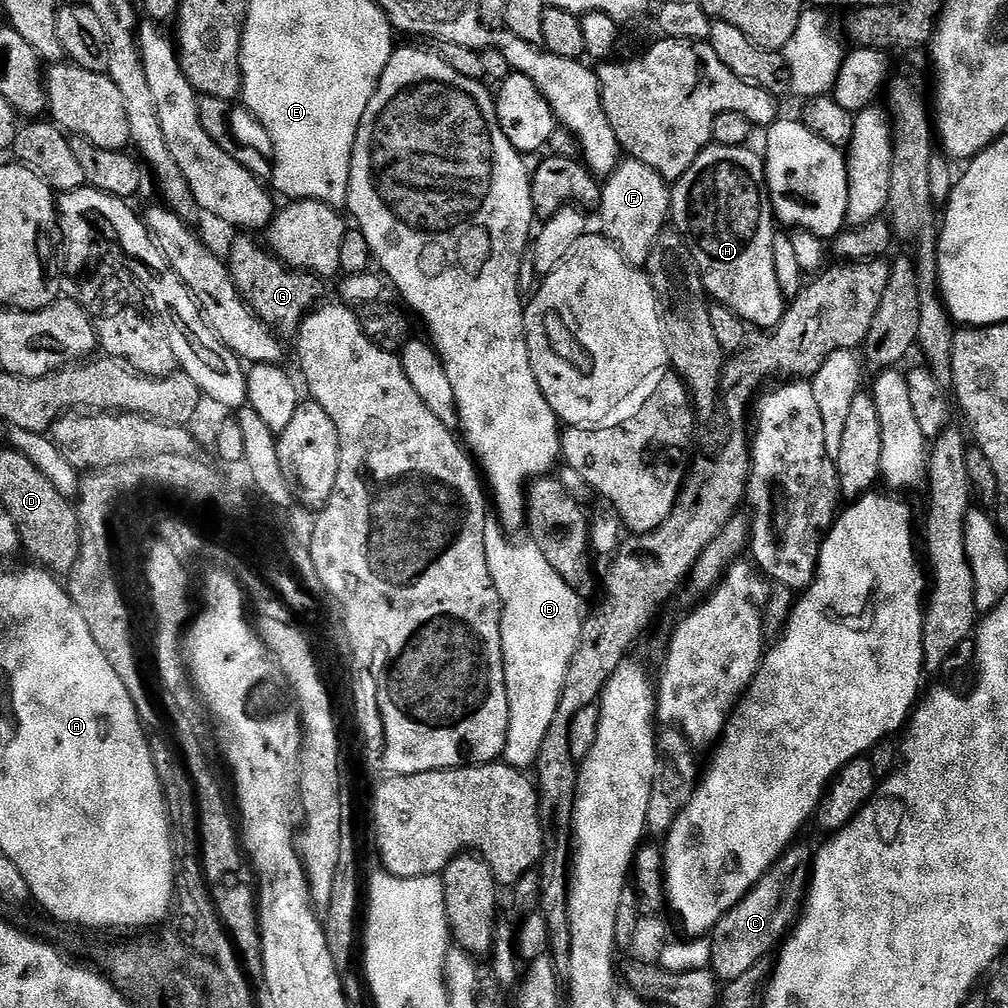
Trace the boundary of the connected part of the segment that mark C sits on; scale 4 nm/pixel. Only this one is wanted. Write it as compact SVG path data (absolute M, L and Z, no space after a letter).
M793 843L785 849L764 877L712 929L710 970L716 975L717 981L742 978L742 974L746 974L746 970L750 970L754 962L775 953L781 941L789 935L802 908L814 859L813 849L800 843Z

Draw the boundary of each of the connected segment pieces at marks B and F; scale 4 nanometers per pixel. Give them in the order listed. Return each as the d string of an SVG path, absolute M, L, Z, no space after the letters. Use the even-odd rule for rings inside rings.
M499 519L485 520L486 566L490 566L490 578L500 595L500 646L509 706L502 760L511 768L523 769L524 712L551 714L558 706L566 666L570 666L574 646L578 646L581 597L546 562L546 554L531 539L511 540L507 535L511 536Z
M631 158L621 159L620 163L616 165L616 169L603 181L600 190L598 213L600 212L600 224L604 227L601 228L603 235L615 244L617 250L624 255L627 264L647 265L650 246L660 236L660 233L665 231L670 220L671 207L672 194L669 181L663 180L657 172L650 170L650 166L646 166L642 162Z

